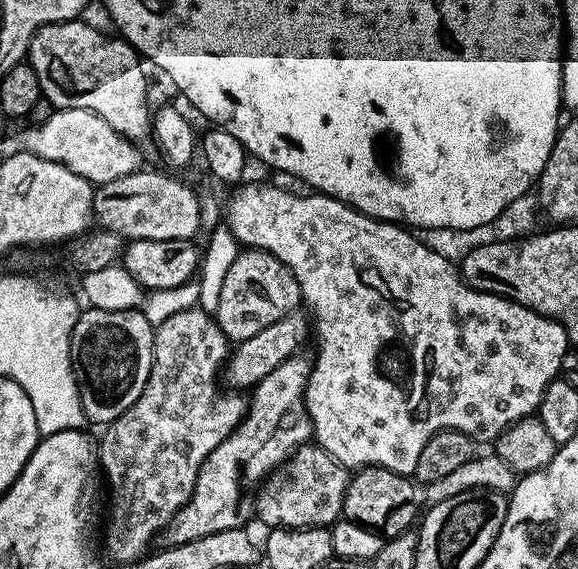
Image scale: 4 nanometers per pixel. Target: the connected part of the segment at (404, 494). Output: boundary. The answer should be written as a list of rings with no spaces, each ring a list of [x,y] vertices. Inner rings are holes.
[[[364,467],[349,476],[342,515],[361,527],[373,527],[386,539],[394,539],[415,526],[420,515],[418,499],[420,503],[420,491],[413,478],[383,467]]]

